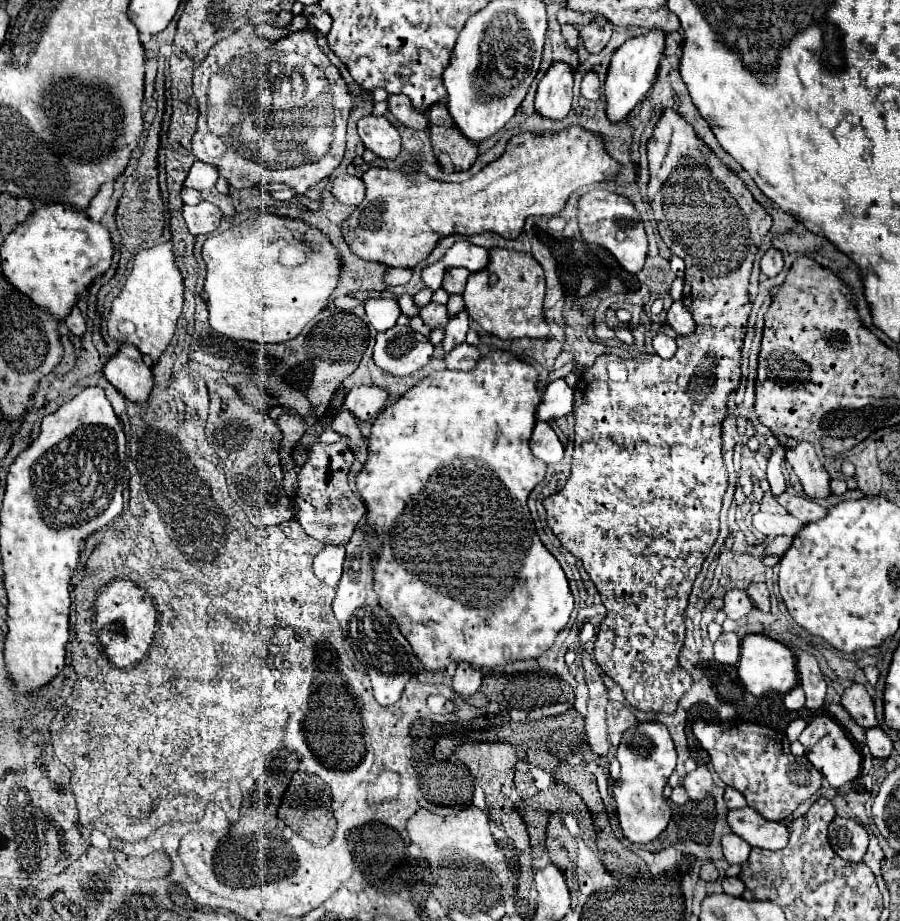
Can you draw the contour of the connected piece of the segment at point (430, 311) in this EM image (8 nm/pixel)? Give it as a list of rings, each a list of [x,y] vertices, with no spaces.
[[[429,303],[427,307],[423,307],[419,311],[419,317],[425,321],[425,325],[429,329],[441,329],[449,321],[447,307],[445,305],[439,305],[439,303]]]

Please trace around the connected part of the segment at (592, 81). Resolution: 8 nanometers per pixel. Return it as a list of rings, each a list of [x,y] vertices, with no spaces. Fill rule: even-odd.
[[[589,71],[581,83],[581,94],[590,101],[598,101],[601,97],[602,84],[595,71]]]

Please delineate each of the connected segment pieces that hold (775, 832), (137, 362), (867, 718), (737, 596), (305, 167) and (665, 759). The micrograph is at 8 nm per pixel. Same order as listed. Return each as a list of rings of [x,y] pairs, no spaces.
[[[751,807],[729,811],[727,821],[733,833],[745,839],[751,847],[777,851],[789,843],[789,829],[785,823],[771,823]]]
[[[123,343],[103,369],[109,383],[133,403],[147,401],[153,387],[153,373],[145,365],[141,351],[135,345]]]
[[[853,683],[841,697],[841,705],[849,711],[849,715],[863,727],[875,727],[877,725],[877,717],[875,717],[875,707],[871,697],[867,695],[865,687],[859,683]]]
[[[729,591],[729,593],[725,595],[723,611],[725,611],[725,615],[727,615],[729,619],[737,621],[737,619],[749,615],[751,609],[753,609],[753,605],[751,605],[751,601],[749,601],[749,597],[747,597],[745,591]]]
[[[247,23],[233,35],[221,39],[193,73],[193,91],[199,103],[197,131],[191,139],[193,155],[199,161],[215,165],[219,175],[237,189],[281,183],[297,193],[305,193],[321,179],[329,177],[341,163],[353,97],[347,91],[339,69],[319,49],[313,27],[289,33],[277,41],[259,37],[255,29],[257,25]]]
[[[657,721],[637,723],[623,733],[621,745],[617,747],[617,759],[621,763],[621,775],[613,789],[613,797],[617,801],[623,835],[631,843],[649,843],[667,827],[671,817],[671,809],[663,797],[663,781],[659,781],[659,777],[669,777],[677,763],[669,729]]]

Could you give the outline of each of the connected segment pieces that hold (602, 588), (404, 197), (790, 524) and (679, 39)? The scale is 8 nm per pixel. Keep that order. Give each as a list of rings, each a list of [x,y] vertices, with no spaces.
[[[665,111],[659,119],[653,137],[647,143],[647,155],[649,155],[649,185],[647,195],[651,201],[651,207],[655,211],[655,219],[659,225],[661,239],[665,245],[669,245],[671,253],[681,257],[685,261],[685,291],[683,291],[683,305],[687,311],[695,317],[697,329],[695,333],[687,337],[677,337],[677,353],[671,359],[661,359],[659,355],[645,355],[645,359],[623,359],[619,355],[599,355],[593,367],[587,371],[587,377],[593,375],[593,381],[587,381],[587,377],[581,377],[581,381],[575,387],[575,449],[573,449],[573,469],[571,477],[567,479],[565,487],[559,493],[553,493],[543,499],[543,507],[547,511],[547,525],[557,535],[561,545],[579,557],[583,561],[585,571],[589,573],[591,581],[595,583],[603,605],[607,609],[607,615],[599,627],[599,633],[595,637],[595,661],[599,667],[621,685],[625,699],[639,711],[653,711],[653,713],[675,713],[679,699],[693,687],[693,677],[679,667],[679,651],[683,647],[685,637],[685,625],[683,615],[687,609],[687,597],[693,587],[695,575],[701,571],[701,565],[711,549],[711,545],[717,539],[719,533],[719,511],[721,511],[721,499],[727,489],[727,471],[721,459],[721,423],[727,415],[727,395],[735,391],[741,377],[741,345],[745,337],[745,325],[747,317],[751,313],[751,301],[747,297],[747,285],[751,275],[751,265],[755,259],[755,253],[759,249],[759,243],[763,235],[771,227],[771,217],[765,213],[765,209],[751,197],[739,175],[735,175],[727,165],[723,165],[699,137],[695,137],[695,131],[691,125],[683,121],[675,111]]]
[[[569,125],[557,133],[519,133],[517,137],[509,139],[505,153],[495,159],[493,163],[485,165],[477,175],[467,179],[465,183],[443,183],[431,179],[423,171],[405,173],[401,169],[385,169],[385,167],[371,167],[363,175],[363,183],[367,187],[363,203],[353,211],[353,215],[343,223],[345,237],[355,235],[355,239],[347,239],[353,253],[367,261],[381,261],[389,267],[405,267],[413,269],[419,261],[423,261],[429,251],[437,245],[437,241],[445,235],[477,235],[483,231],[495,231],[505,239],[515,239],[521,229],[523,221],[529,215],[557,215],[569,195],[579,187],[609,181],[621,171],[619,161],[615,161],[607,149],[605,139],[599,133],[587,131],[581,125]]]
[[[763,511],[753,515],[753,525],[757,531],[761,531],[767,537],[777,537],[777,535],[795,537],[797,531],[803,529],[803,523],[791,515],[771,515]]]
[[[671,33],[665,39],[665,55],[667,57],[681,57],[683,49],[683,33]]]

